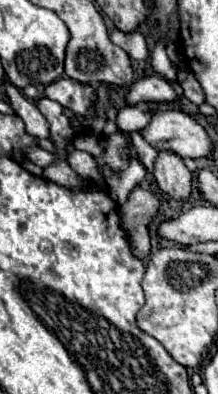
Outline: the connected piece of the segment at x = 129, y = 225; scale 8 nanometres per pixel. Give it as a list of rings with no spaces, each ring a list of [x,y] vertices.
[[[136,186],[130,192],[128,202],[122,206],[124,228],[130,236],[132,250],[138,258],[146,258],[150,254],[150,230],[148,230],[148,226],[154,220],[158,206],[160,206],[158,196],[150,190],[140,188],[140,186]]]

